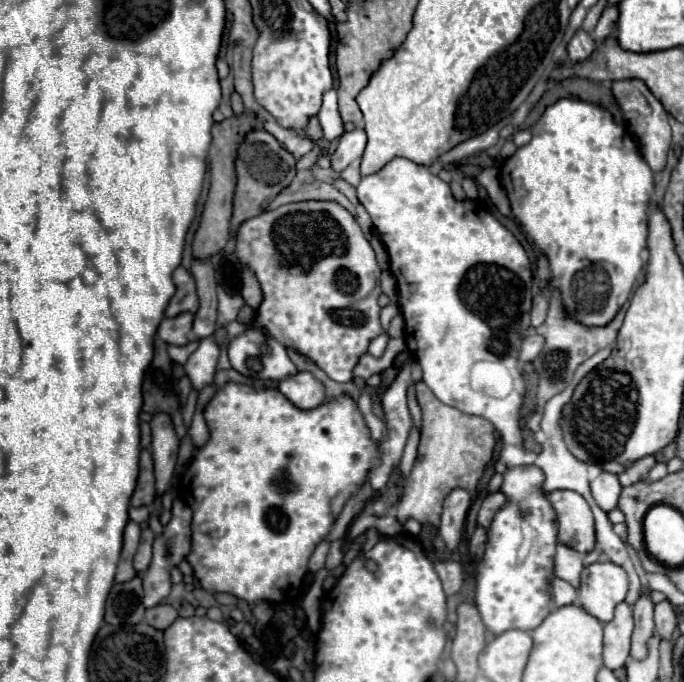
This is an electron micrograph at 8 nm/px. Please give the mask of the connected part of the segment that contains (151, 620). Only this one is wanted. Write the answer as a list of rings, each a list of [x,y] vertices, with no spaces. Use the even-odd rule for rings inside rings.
[[[158,604],[146,610],[146,622],[158,630],[166,630],[176,618],[178,618],[178,612],[170,604]]]

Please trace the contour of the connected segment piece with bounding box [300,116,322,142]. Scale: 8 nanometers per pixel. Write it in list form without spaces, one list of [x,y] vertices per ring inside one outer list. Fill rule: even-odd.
[[[314,116],[314,118],[310,118],[310,122],[306,124],[306,128],[302,130],[302,134],[300,136],[304,136],[304,138],[310,138],[310,140],[322,140],[322,128],[320,128],[320,122],[318,122],[318,118]]]

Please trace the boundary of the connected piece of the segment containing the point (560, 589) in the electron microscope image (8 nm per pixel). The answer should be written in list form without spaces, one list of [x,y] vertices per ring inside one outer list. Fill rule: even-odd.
[[[554,578],[552,580],[552,598],[554,598],[554,604],[560,608],[560,606],[568,606],[568,604],[574,604],[576,600],[576,588],[570,586],[568,582],[560,580],[560,578]]]

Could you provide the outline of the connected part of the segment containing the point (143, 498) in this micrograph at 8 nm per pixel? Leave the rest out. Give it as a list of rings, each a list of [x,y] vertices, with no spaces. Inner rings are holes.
[[[142,450],[140,456],[140,476],[138,476],[138,486],[132,494],[132,506],[150,506],[156,496],[154,488],[154,464],[152,464],[152,452]]]

